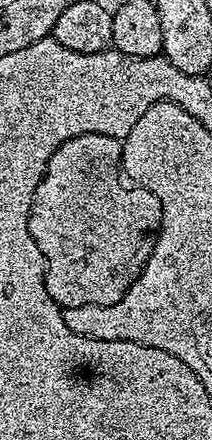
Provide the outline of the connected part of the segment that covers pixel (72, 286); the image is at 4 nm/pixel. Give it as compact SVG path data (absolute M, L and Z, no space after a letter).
M98 132L79 134L63 142L45 163L45 173L31 202L29 229L45 259L47 294L56 304L68 305L71 297L97 299L101 306L119 302L125 288L135 282L153 248L154 233L161 227L161 205L151 202L154 199L151 190L130 186L123 179L121 145L122 141L115 136Z

